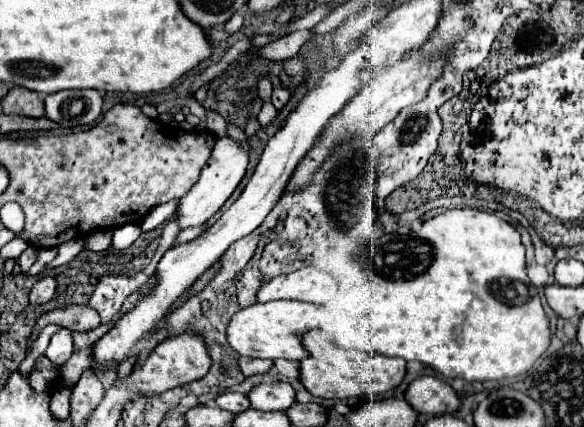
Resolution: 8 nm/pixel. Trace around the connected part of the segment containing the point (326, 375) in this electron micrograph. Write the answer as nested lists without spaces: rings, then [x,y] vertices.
[[[313,329],[303,337],[303,345],[309,351],[309,357],[301,361],[301,383],[305,389],[321,399],[349,399],[357,395],[381,395],[389,389],[399,387],[405,379],[407,363],[403,359],[383,357],[379,353],[365,353],[355,349],[339,349],[333,343],[325,341],[321,329]]]

